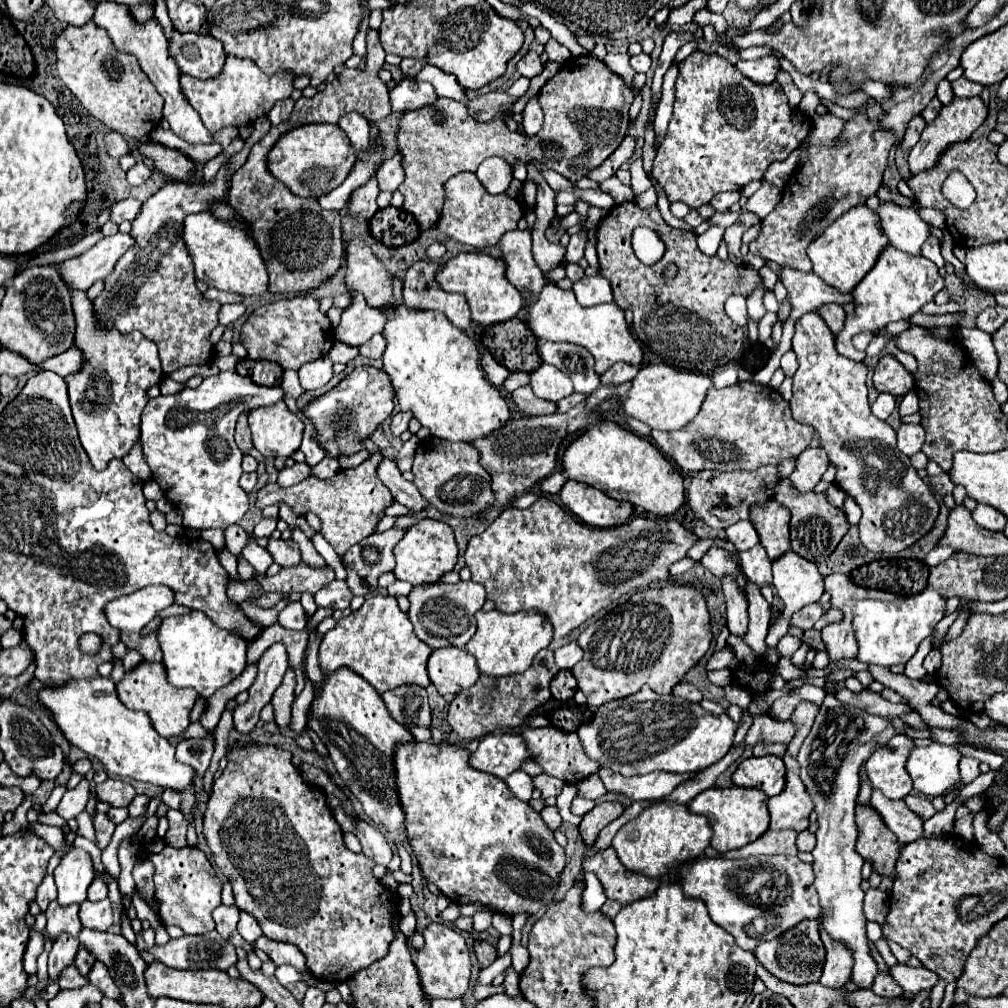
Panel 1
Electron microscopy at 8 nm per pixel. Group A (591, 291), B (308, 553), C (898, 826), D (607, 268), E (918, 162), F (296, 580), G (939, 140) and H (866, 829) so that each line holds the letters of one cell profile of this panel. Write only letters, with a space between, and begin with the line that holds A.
A
B
C
D
E G
F
H

